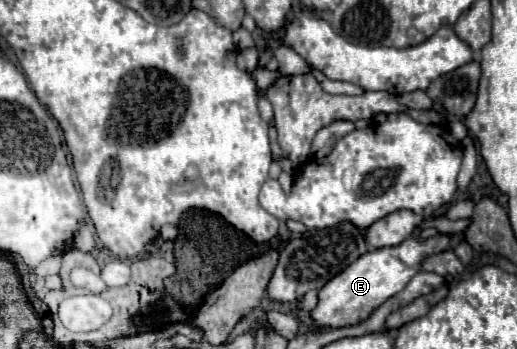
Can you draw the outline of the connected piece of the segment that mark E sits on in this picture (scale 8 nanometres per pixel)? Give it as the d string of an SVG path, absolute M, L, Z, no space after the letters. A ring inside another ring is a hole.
M437 234L428 238L426 242L418 242L416 238L408 238L398 246L392 248L378 248L372 252L366 252L358 262L352 262L342 270L342 274L330 278L322 290L318 290L318 304L310 312L312 322L318 328L344 328L344 326L356 326L382 306L390 296L398 294L410 278L420 272L420 262L428 254L443 252L448 249L451 235Z

